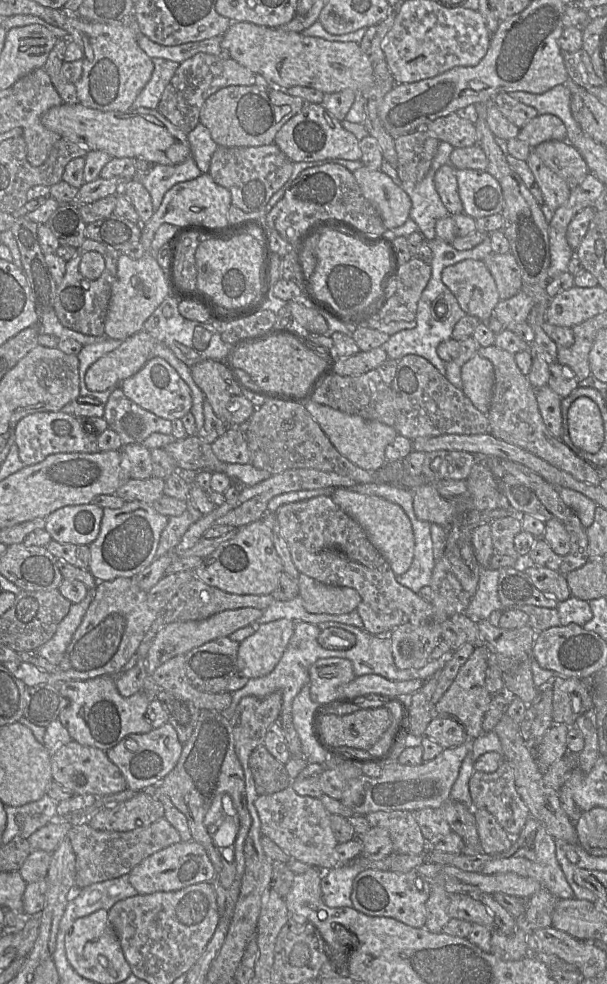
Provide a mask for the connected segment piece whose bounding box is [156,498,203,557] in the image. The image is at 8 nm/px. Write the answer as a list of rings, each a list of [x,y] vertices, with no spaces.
[[[189,498],[183,514],[169,518],[167,526],[161,533],[156,557],[164,556],[172,551],[180,543],[188,528],[202,517],[203,514],[194,507]]]

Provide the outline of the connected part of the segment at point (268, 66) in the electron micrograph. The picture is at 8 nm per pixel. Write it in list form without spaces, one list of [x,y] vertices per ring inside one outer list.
[[[232,22],[222,35],[221,46],[228,51],[229,58],[285,88],[305,86],[323,93],[344,89],[358,92],[374,82],[369,56],[355,42],[328,41],[249,22]]]

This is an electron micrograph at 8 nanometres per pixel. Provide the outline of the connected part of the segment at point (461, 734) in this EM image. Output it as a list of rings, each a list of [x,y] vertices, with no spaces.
[[[437,715],[431,719],[425,729],[424,736],[436,742],[444,749],[457,747],[468,742],[468,736],[461,723],[451,717]]]

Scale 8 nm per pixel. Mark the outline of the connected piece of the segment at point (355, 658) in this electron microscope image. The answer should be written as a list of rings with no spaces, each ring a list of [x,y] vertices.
[[[322,622],[317,624],[317,627],[322,629],[336,627],[340,629],[344,629],[350,633],[352,633],[356,637],[355,645],[348,650],[332,650],[332,652],[341,652],[345,653],[344,656],[333,655],[329,658],[343,658],[352,662],[354,674],[356,677],[375,674],[380,675],[384,678],[394,681],[407,681],[420,679],[423,681],[427,681],[429,678],[438,674],[446,665],[447,661],[450,658],[450,655],[444,655],[438,660],[429,661],[424,667],[419,669],[404,669],[401,670],[396,667],[391,650],[391,639],[390,635],[373,635],[366,632],[364,629],[359,629],[355,626],[342,624],[340,622]]]

